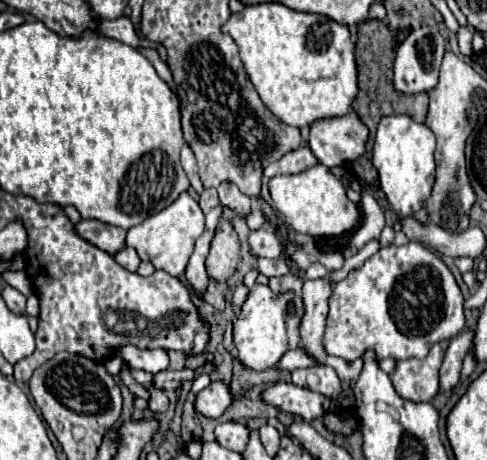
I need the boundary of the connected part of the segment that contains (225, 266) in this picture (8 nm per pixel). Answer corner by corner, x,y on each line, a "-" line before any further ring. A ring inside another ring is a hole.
222,218
212,238
210,254
206,258
206,272
216,282
226,282
240,262
240,240
232,224

